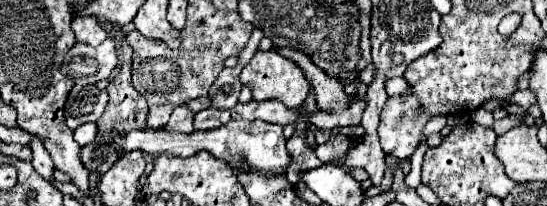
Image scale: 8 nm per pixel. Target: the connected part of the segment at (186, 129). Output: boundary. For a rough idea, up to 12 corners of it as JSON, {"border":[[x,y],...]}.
{"border":[[188,106],[172,112],[166,130],[192,134],[194,112]]}

